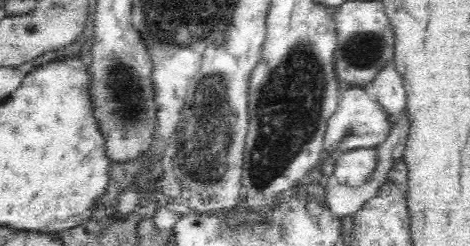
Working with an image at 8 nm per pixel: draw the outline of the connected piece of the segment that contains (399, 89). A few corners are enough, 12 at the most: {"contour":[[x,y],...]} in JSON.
{"contour":[[389,59],[368,89],[392,122],[406,110],[403,77]]}

